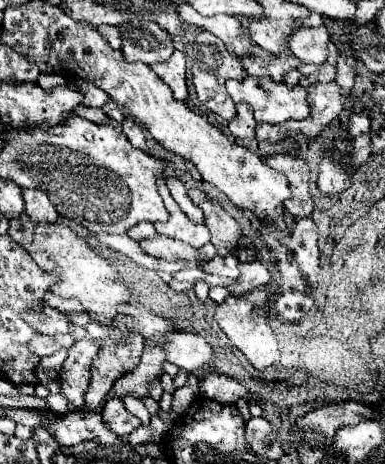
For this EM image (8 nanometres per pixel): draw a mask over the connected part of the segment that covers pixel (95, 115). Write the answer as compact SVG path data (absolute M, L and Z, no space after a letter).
M77 106L73 112L75 112L77 116L81 116L81 118L85 118L85 120L89 120L89 122L95 122L95 124L111 124L113 128L121 130L121 126L119 126L117 122L113 122L111 118L107 118L107 116L103 114L101 108L85 108L85 106Z

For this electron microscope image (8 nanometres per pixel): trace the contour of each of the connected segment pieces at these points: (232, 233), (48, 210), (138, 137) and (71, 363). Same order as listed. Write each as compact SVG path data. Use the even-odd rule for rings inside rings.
M189 190L189 198L195 202L195 206L199 206L205 214L205 226L211 232L211 244L217 248L219 256L227 256L229 254L229 246L237 246L237 240L241 236L241 228L235 222L235 218L231 218L217 200L209 198L205 192L201 190Z
M23 190L23 200L25 200L25 214L31 218L31 222L57 222L59 214L47 194L41 190Z
M125 118L125 122L121 124L123 126L123 134L127 136L127 140L139 148L139 150L147 150L147 138L145 138L145 132L141 130L139 124L135 124L133 118Z
M79 340L69 348L69 356L63 362L61 374L59 374L59 384L61 384L61 394L69 402L71 410L79 412L85 408L85 392L89 388L89 366L91 360L95 358L99 350L99 342L87 342Z

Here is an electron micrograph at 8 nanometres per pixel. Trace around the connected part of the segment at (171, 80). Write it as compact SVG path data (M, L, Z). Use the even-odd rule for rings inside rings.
M173 52L167 62L153 64L155 74L173 90L173 96L177 100L187 98L187 86L185 86L185 54Z

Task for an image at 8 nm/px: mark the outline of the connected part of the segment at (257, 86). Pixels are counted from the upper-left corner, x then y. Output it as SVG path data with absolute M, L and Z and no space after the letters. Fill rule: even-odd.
M245 76L243 80L229 80L227 92L233 102L247 102L253 108L257 122L285 122L285 120L303 120L309 114L307 106L307 88L295 86L287 88L285 82L273 82L269 76Z

